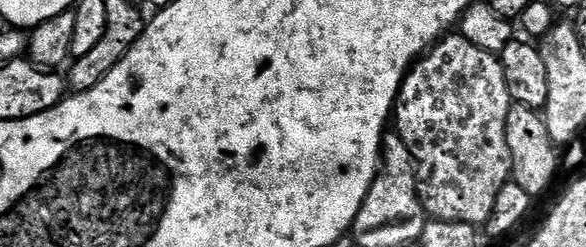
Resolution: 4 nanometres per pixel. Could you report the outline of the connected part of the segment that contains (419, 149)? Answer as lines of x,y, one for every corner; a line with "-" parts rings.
459,33
443,35
402,78
392,119
395,124
398,122
396,134
402,138
404,145
408,145
408,153
412,153
418,196
431,220
475,225
485,225
490,220
500,189
504,189
504,185
512,179
506,132
511,106
501,58
472,44

